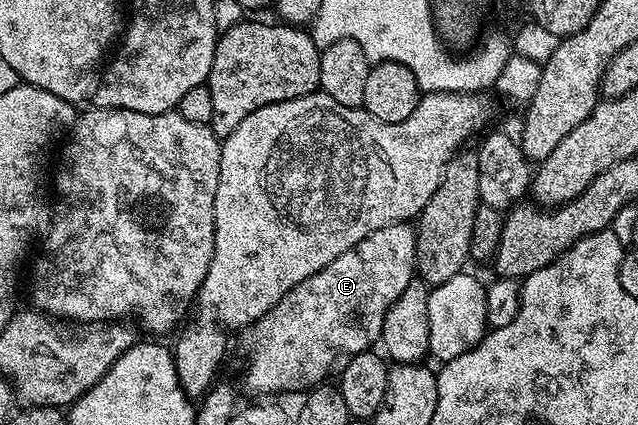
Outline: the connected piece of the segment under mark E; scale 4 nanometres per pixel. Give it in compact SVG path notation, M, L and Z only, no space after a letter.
M400 221L387 227L379 227L379 231L371 231L371 235L367 235L367 239L360 241L354 249L343 251L343 255L339 255L339 259L335 259L335 263L327 263L327 267L323 267L323 271L315 271L315 275L303 279L303 283L291 287L291 291L287 291L287 295L283 295L283 299L279 299L279 303L275 303L275 307L271 307L253 325L248 326L247 334L249 333L249 338L245 341L246 387L253 393L285 393L288 389L301 389L300 391L305 391L310 387L316 387L328 382L330 380L329 376L332 373L333 376L341 374L347 367L347 363L351 363L351 359L355 359L355 355L368 353L378 344L381 332L383 331L383 319L387 315L391 303L395 303L395 299L399 299L399 295L403 295L403 287L407 287L407 283L415 280L416 268L417 235L412 224Z

